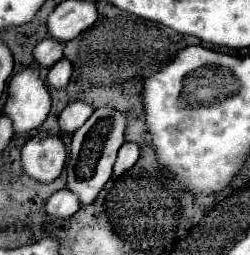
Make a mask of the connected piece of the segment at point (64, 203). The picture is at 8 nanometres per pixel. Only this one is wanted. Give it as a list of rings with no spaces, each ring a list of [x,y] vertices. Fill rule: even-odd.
[[[62,189],[58,193],[54,193],[46,205],[44,205],[44,211],[52,217],[60,217],[60,219],[68,219],[72,217],[76,211],[80,209],[80,203],[78,203],[78,197],[68,191],[68,189]]]

